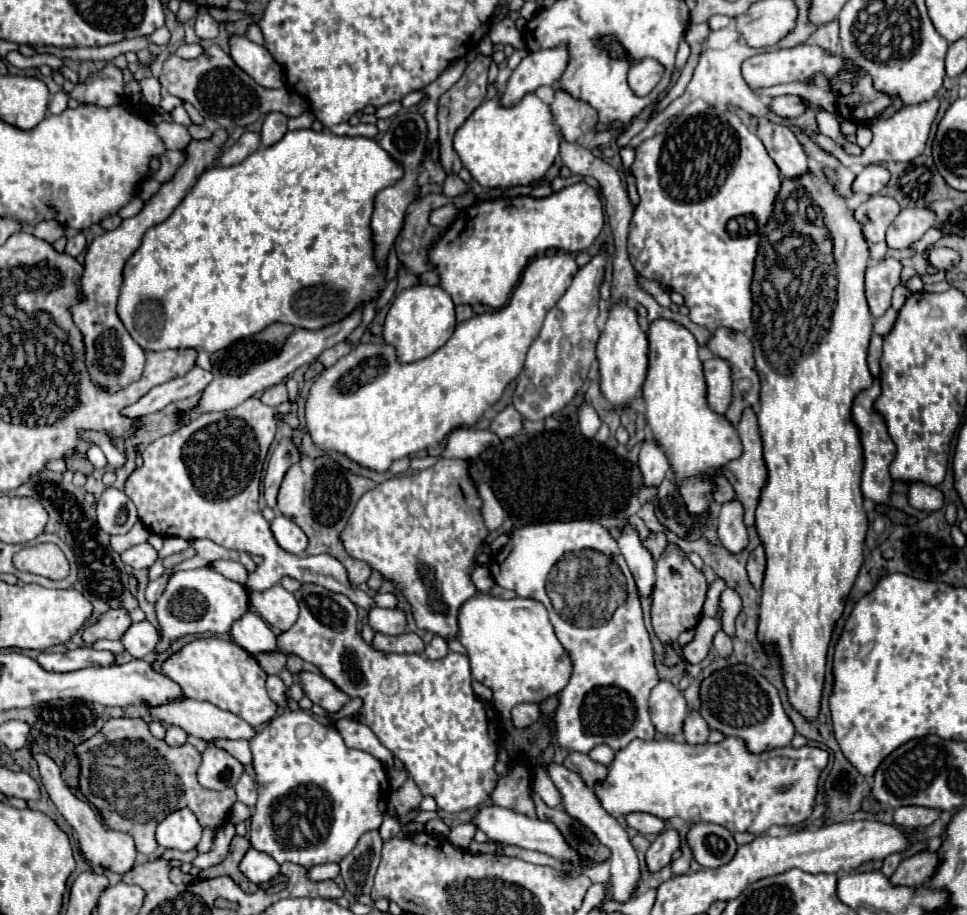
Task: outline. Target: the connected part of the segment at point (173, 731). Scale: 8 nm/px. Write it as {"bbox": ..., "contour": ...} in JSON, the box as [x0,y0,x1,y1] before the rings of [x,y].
{"bbox":[165,727,187,745],"contour":[[[167,727],[167,733],[165,733],[165,741],[169,743],[169,745],[183,745],[185,743],[185,739],[187,739],[187,733],[183,731],[183,729],[177,729],[177,727]]]}

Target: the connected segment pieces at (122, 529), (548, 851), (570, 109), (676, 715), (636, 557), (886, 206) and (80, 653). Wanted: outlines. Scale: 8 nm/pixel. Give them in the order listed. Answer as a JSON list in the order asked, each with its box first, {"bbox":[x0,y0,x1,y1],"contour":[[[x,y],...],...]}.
[{"bbox":[97,487,139,535],"contour":[[[107,487],[97,499],[97,523],[109,535],[123,535],[139,521],[133,501],[119,489]]]},{"bbox":[471,805,585,861],"contour":[[[481,805],[475,815],[471,817],[471,823],[483,831],[489,841],[493,843],[501,843],[501,845],[517,845],[517,847],[523,847],[523,849],[533,849],[533,851],[541,851],[545,855],[551,855],[559,861],[583,861],[585,857],[581,857],[577,851],[573,851],[563,835],[557,831],[557,827],[549,821],[539,821],[537,817],[531,819],[531,817],[525,817],[525,815],[519,815],[515,811],[509,811],[509,809],[503,809],[503,807],[497,807],[497,805]]]},{"bbox":[551,91,597,143],"contour":[[[555,91],[551,113],[555,125],[561,129],[563,139],[569,143],[579,141],[583,135],[593,133],[597,127],[597,111],[587,103],[573,99],[565,91]]]},{"bbox":[649,681,687,737],"contour":[[[659,681],[651,691],[649,713],[655,729],[665,737],[677,737],[683,731],[683,721],[687,717],[687,705],[683,693],[667,683]]]},{"bbox":[617,527,655,599],"contour":[[[627,527],[621,537],[617,539],[621,555],[625,557],[629,571],[637,583],[637,591],[641,599],[647,599],[653,595],[653,585],[655,585],[655,563],[651,559],[651,553],[643,547],[643,543],[639,541],[637,533]]]},{"bbox":[855,195,901,243],"contour":[[[873,195],[865,203],[861,203],[855,209],[855,217],[861,225],[865,241],[879,243],[885,239],[887,227],[893,223],[893,219],[899,215],[901,207],[893,197],[883,197],[883,195]]]},{"bbox":[37,647,115,673],"contour":[[[77,647],[65,653],[41,653],[37,661],[45,671],[67,673],[83,667],[115,665],[115,655],[111,651],[95,651],[93,647]]]}]

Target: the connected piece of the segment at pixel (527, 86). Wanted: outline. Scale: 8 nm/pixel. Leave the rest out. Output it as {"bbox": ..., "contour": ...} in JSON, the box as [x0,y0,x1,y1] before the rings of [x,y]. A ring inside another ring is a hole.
{"bbox":[499,47,567,107],"contour":[[[565,47],[543,49],[537,53],[529,53],[519,67],[511,73],[505,91],[499,97],[503,107],[517,105],[527,93],[537,91],[541,85],[555,85],[561,73],[567,67],[567,51]]]}

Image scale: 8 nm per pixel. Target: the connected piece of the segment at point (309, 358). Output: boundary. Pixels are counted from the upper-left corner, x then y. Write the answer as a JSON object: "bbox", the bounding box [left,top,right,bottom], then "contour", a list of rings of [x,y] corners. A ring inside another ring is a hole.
{"bbox":[177,305,365,425],"contour":[[[359,305],[357,309],[353,309],[353,313],[349,313],[345,319],[333,323],[333,325],[325,325],[323,329],[315,329],[315,331],[309,331],[309,329],[295,329],[289,339],[285,341],[281,353],[265,363],[259,363],[255,367],[251,367],[245,375],[241,377],[231,377],[231,375],[221,375],[221,377],[215,377],[207,387],[205,387],[205,393],[201,395],[201,401],[193,407],[193,409],[187,409],[187,411],[177,411],[177,423],[179,425],[185,425],[193,419],[197,419],[199,415],[203,413],[213,413],[213,411],[227,411],[227,409],[233,409],[237,405],[241,405],[245,399],[253,397],[255,393],[263,393],[265,389],[281,383],[285,377],[289,377],[295,369],[299,369],[301,365],[309,365],[313,363],[325,349],[345,341],[349,337],[349,333],[353,333],[359,325],[361,325],[361,313],[363,313],[363,307],[365,305]]]}

